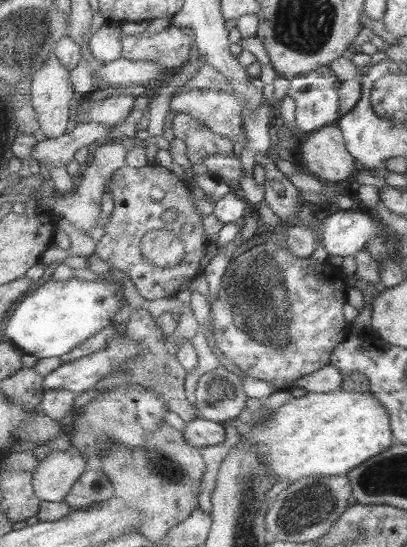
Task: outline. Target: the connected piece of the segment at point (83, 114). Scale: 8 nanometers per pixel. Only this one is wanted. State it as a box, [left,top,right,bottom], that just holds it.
[77,94,136,125]

